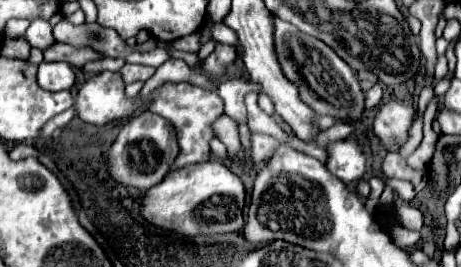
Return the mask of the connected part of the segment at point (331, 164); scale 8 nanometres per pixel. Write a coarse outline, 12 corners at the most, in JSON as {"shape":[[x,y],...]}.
{"shape":[[335,142],[327,168],[345,184],[365,174],[357,142]]}

